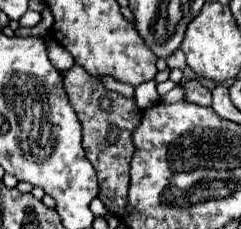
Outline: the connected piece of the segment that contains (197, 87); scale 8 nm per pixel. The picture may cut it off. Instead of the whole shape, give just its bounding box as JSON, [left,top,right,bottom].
[185,80,211,108]

